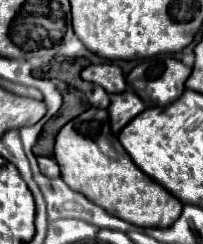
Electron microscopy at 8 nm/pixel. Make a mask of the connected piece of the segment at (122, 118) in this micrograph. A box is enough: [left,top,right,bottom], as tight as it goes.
[109,89,145,135]

